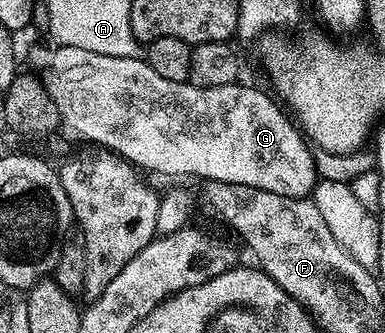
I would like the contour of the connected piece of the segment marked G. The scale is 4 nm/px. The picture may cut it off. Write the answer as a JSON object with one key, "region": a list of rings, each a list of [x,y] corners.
{"region":[[[58,46],[55,51],[50,58],[50,67],[44,73],[46,90],[56,104],[61,125],[75,130],[86,141],[83,143],[111,150],[142,172],[151,170],[154,174],[167,174],[170,178],[191,174],[206,182],[248,184],[248,188],[260,188],[289,198],[313,195],[320,181],[315,151],[292,121],[291,115],[269,93],[266,95],[254,86],[243,84],[204,88],[195,86],[191,81],[164,80],[164,76],[159,76],[149,62],[138,56],[100,56],[100,52],[67,46]]]}

